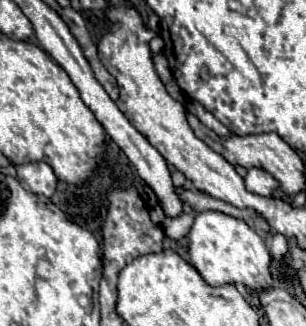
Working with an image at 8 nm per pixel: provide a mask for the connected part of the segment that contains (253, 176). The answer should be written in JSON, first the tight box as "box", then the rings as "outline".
{"box":[244,169,278,197],"outline":[[[248,169],[244,183],[250,193],[262,195],[262,197],[272,197],[278,189],[278,181],[270,173],[266,173],[264,169]]]}

